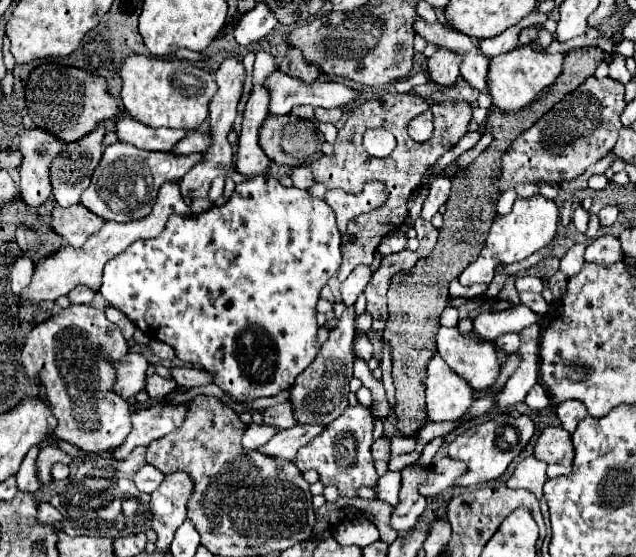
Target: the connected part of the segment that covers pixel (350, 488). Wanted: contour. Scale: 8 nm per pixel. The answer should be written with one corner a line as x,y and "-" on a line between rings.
348,406
332,424
324,426
324,430
310,440
304,448
298,450
294,464
300,470
310,470
314,468
320,474
322,484
326,486
336,486
340,496
354,496
360,486
372,488
378,480
374,460
370,454
372,446
372,414
364,406

